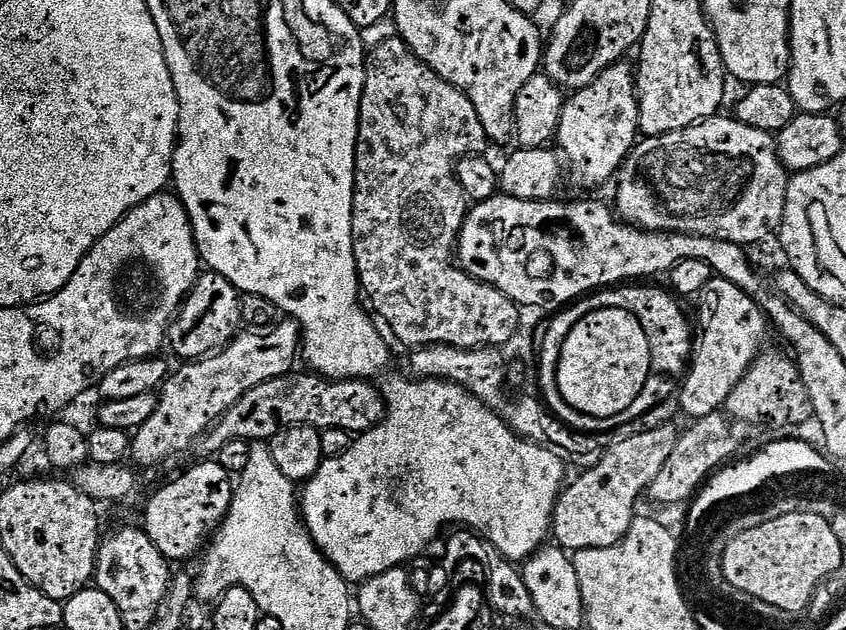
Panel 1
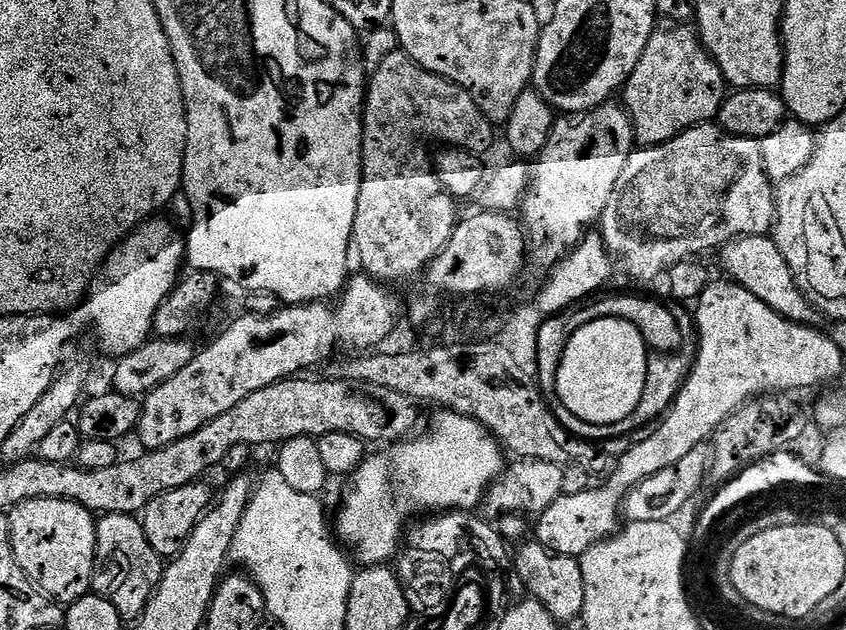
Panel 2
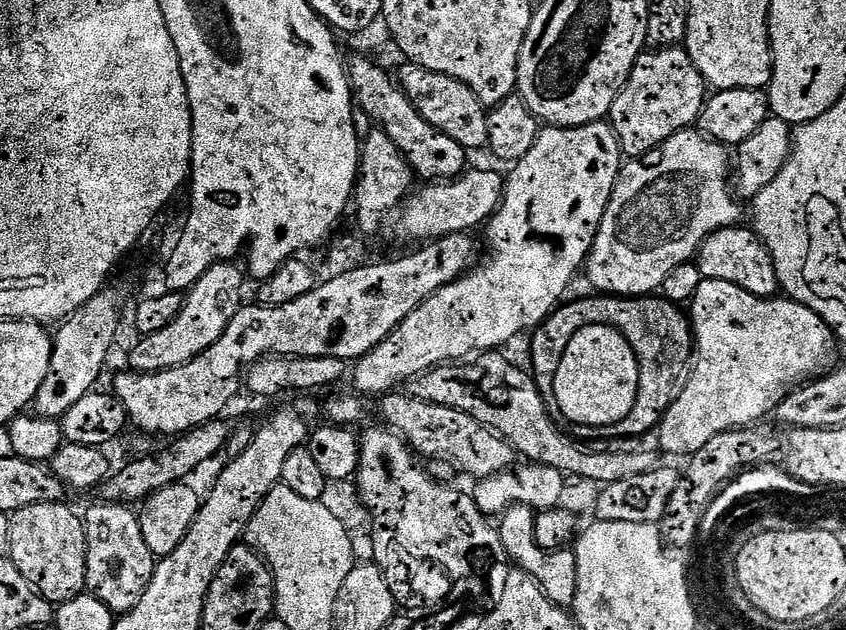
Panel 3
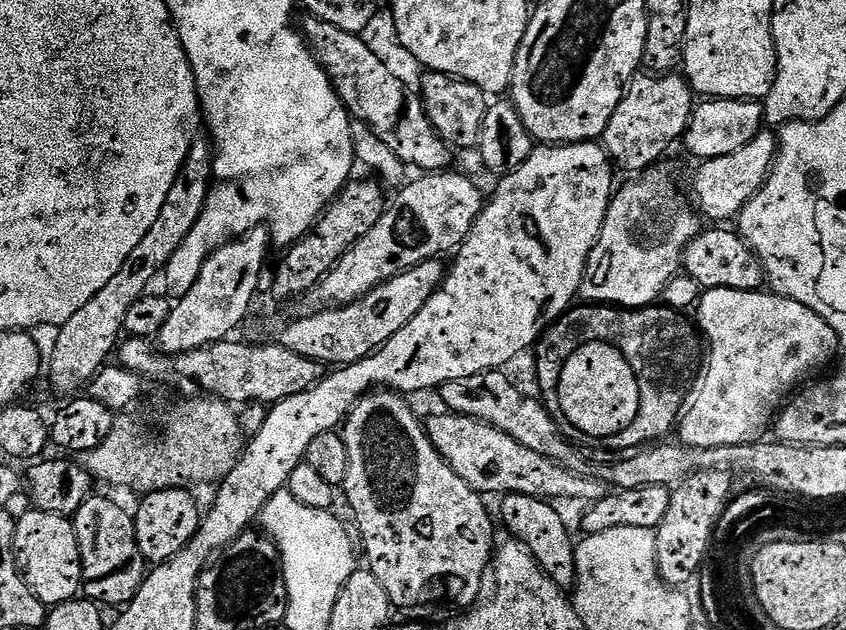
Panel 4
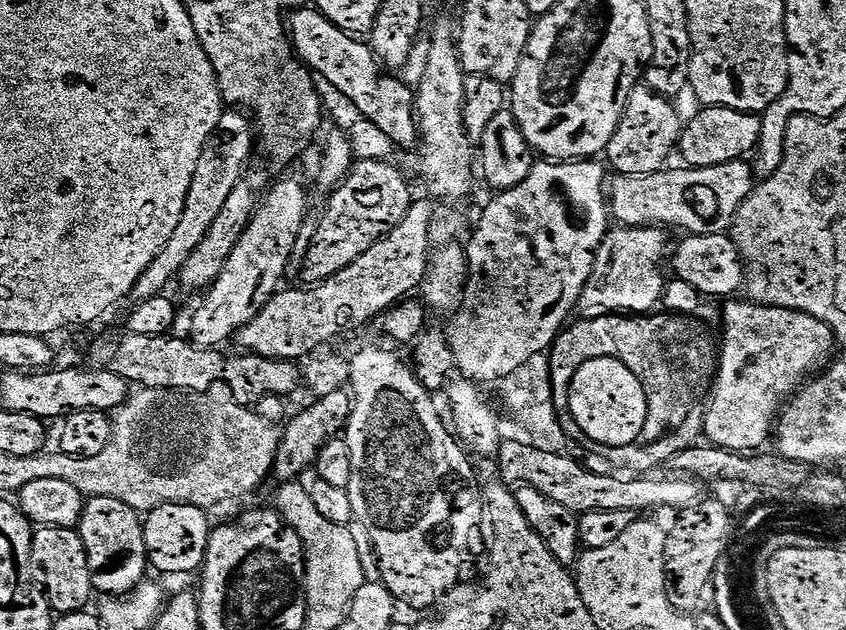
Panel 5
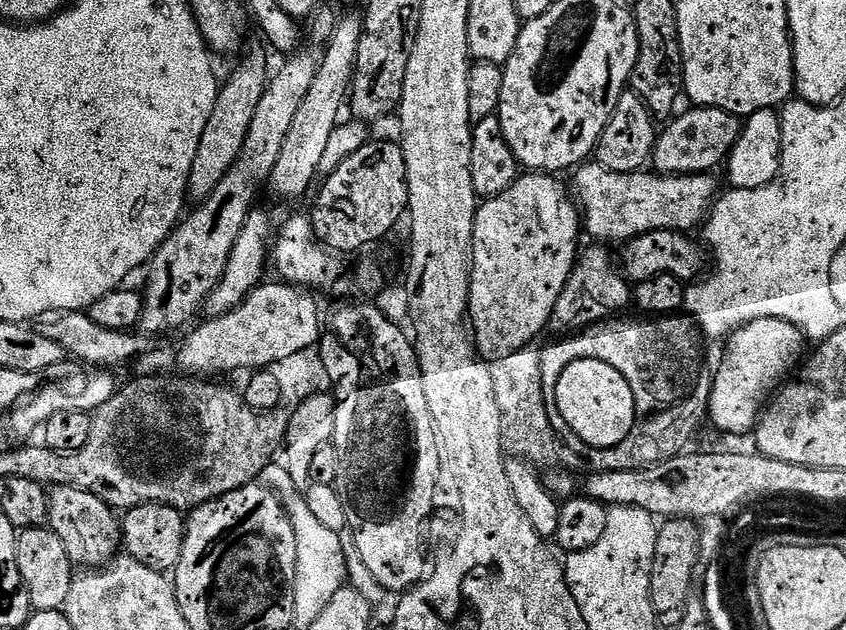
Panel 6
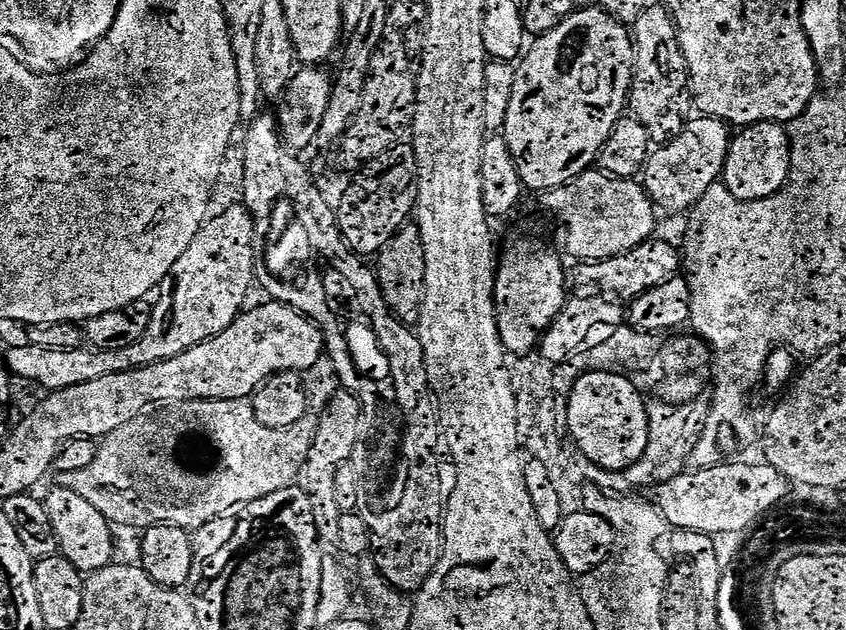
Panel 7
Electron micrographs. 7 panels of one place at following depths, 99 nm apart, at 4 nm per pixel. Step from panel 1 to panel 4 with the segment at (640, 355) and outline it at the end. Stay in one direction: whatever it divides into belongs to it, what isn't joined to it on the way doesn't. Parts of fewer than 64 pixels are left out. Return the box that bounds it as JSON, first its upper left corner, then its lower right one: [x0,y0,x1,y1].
[555,339,640,436]

